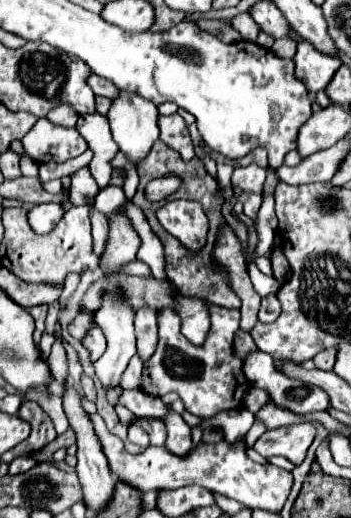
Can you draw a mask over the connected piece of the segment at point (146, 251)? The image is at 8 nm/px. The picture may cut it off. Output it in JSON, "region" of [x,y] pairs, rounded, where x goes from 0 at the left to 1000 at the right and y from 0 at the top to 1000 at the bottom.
{"region":[[[368,390],[368,421],[379,421],[379,436],[390,436],[390,444],[402,452],[402,479],[390,486],[390,502],[430,514],[436,537],[481,541],[470,529],[470,490],[464,490],[459,463],[430,448],[430,440],[407,417],[407,405],[373,390]]]}

